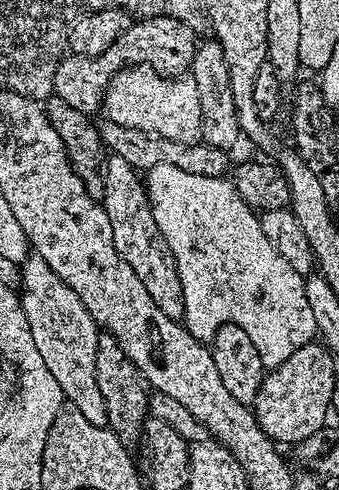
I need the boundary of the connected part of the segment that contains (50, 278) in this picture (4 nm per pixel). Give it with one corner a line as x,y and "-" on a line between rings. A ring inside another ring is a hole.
33,254
25,261
19,272
19,299
21,309
27,318
27,326
31,326
31,336
35,338
35,347
43,357
47,370
59,382
62,397
87,422
100,428
109,422
107,406
103,402
103,394
99,392
99,382
95,382
95,354
97,353
97,323
87,314
87,306
79,302
79,294
47,266
40,256

